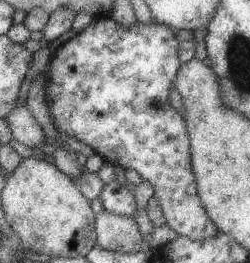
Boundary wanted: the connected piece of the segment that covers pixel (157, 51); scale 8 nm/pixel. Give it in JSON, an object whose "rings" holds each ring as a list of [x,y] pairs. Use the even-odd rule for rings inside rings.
{"rings":[[[111,16],[93,18],[93,26],[87,26],[75,38],[61,44],[55,54],[51,54],[51,70],[45,92],[51,100],[49,108],[53,126],[59,128],[59,132],[65,132],[67,136],[73,136],[75,140],[87,144],[107,164],[121,166],[123,170],[135,170],[141,180],[153,186],[153,196],[157,196],[169,228],[173,228],[179,236],[187,236],[191,240],[207,240],[217,234],[217,226],[211,222],[197,196],[185,120],[177,110],[169,106],[167,100],[169,86],[171,82],[175,82],[177,70],[181,68],[177,48],[179,42],[175,38],[175,30],[165,24],[137,22],[127,30],[115,26],[111,22]]]}

